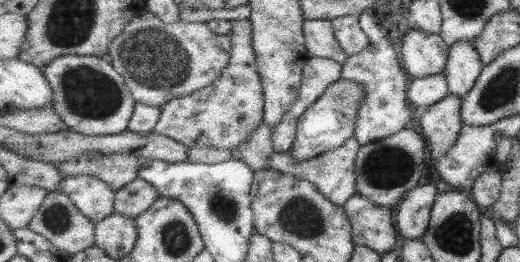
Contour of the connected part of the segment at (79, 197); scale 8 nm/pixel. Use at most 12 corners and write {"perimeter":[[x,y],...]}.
{"perimeter":[[89,174],[63,176],[67,193],[98,223],[115,213],[115,190]]}

